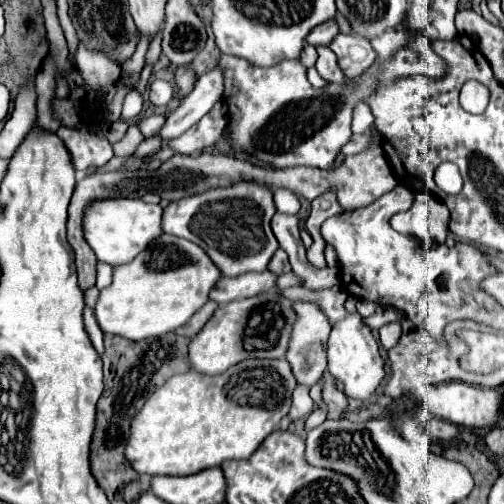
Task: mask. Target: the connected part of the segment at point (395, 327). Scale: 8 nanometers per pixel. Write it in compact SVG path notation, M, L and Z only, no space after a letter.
M392 322L384 325L379 329L379 341L385 351L389 351L401 337L401 323Z

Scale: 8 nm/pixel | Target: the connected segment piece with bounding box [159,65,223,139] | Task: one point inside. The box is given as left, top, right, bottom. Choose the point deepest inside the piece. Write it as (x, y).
(209, 88)

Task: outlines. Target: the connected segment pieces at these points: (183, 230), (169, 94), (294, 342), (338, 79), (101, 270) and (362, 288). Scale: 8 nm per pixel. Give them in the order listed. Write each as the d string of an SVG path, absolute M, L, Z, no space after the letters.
M239 181L227 189L209 189L201 195L191 195L191 197L169 203L163 209L163 233L183 237L183 239L197 243L211 257L211 261L219 267L219 271L225 277L237 277L237 275L243 275L249 271L259 273L259 271L267 269L273 253L279 247L279 243L271 231L271 225L269 225L273 215L275 215L275 205L273 205L271 189L267 189L255 181Z
M155 79L151 83L151 103L157 105L157 103L169 103L173 99L173 85L167 83L167 81L161 81L161 79Z
M293 301L293 309L297 313L297 319L293 323L293 331L291 331L291 341L285 353L285 359L289 361L295 379L299 383L305 385L315 385L315 381L321 377L321 373L327 369L327 359L325 359L325 345L327 345L327 337L331 331L331 325L327 321L327 315L323 313L323 309L317 303L309 303L309 301Z
M321 45L321 47L317 49L317 63L315 63L315 69L317 69L317 73L319 73L325 81L338 84L347 83L350 85L350 82L343 73L341 73L341 69L339 69L335 53L333 53L329 47L323 47L323 45Z
M97 263L97 287L103 289L105 285L111 283L111 273L113 273L113 267L107 265L107 263Z
M397 185L393 191L375 199L371 205L355 211L343 211L329 217L321 225L321 235L337 251L341 265L341 279L349 293L401 309L407 319L417 327L425 327L437 341L443 339L443 329L449 321L463 319L463 309L485 307L487 295L479 289L481 279L495 273L489 259L469 243L457 243L453 249L447 245L423 247L413 237L393 231L385 215L407 211L413 205L413 193Z

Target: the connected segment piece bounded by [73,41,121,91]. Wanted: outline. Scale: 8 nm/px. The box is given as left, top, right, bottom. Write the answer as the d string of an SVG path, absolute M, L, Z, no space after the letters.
M79 41L79 47L73 55L73 61L75 61L77 71L81 73L85 85L91 87L93 91L101 91L103 87L111 87L121 75L121 67L117 63L109 61L101 51L87 49L81 41Z

